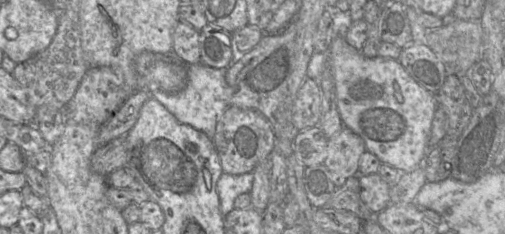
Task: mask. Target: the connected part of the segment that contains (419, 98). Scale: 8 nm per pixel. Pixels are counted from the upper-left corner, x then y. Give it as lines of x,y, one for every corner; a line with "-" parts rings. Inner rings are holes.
339,35
333,37
326,55
327,65
334,78
337,110
343,126
360,136
366,151
376,155
381,163
404,172
411,172
422,166
428,152
432,121
438,106
435,94
419,85
398,60
379,55
367,58

